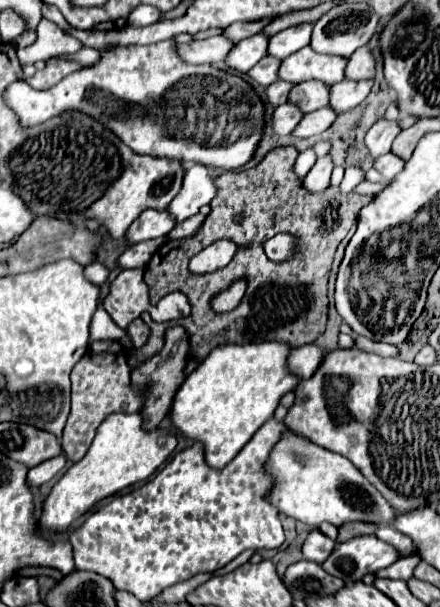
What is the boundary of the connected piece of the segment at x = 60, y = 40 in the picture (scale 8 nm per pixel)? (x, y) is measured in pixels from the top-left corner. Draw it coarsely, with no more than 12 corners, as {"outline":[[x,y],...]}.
{"outline":[[44,17],[35,43],[17,51],[21,65],[75,53],[79,41]]}

